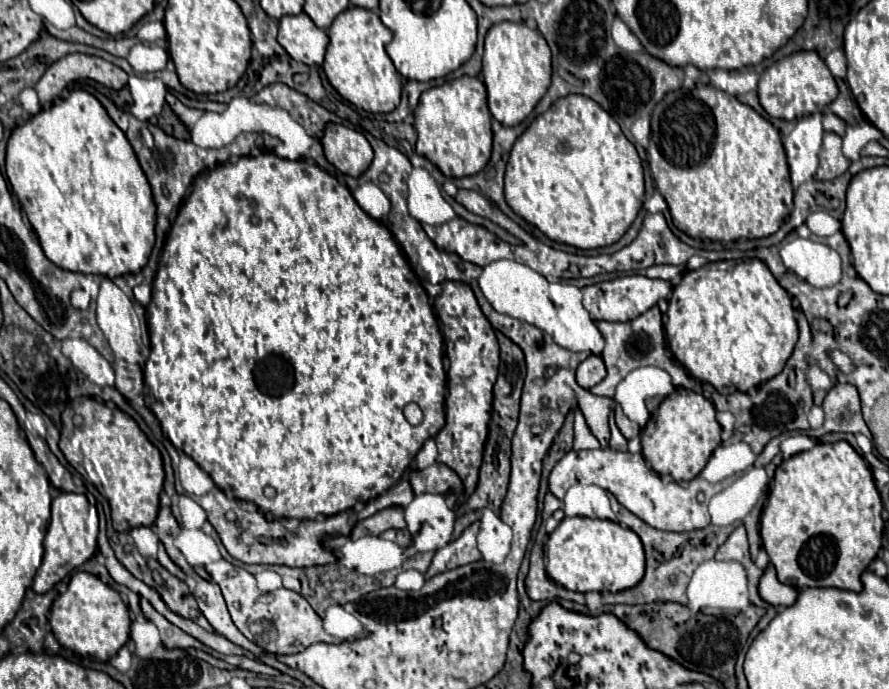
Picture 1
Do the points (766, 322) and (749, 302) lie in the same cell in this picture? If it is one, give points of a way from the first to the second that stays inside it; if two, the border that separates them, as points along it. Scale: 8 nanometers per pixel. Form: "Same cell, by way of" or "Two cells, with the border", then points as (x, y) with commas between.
Same cell, by way of (759, 320)

